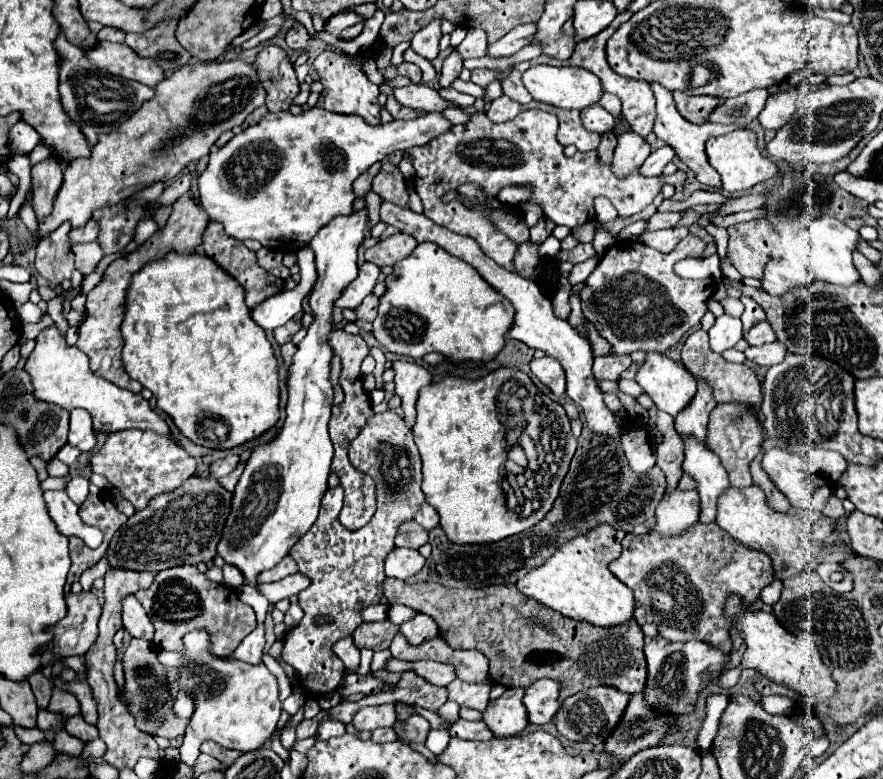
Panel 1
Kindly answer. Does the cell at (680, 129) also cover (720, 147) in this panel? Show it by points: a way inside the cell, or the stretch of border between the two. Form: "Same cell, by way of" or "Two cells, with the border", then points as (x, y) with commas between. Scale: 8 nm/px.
Two cells, with the border (723, 188), (721, 176), (708, 162), (708, 155), (705, 149), (706, 142), (709, 139), (729, 134), (739, 127)

